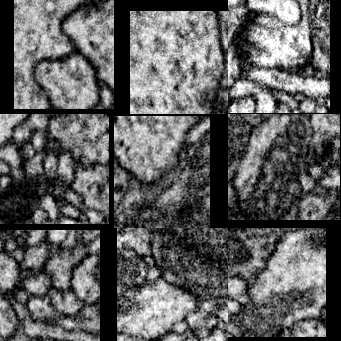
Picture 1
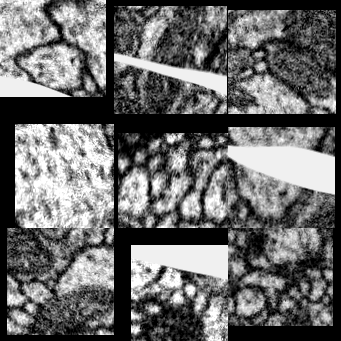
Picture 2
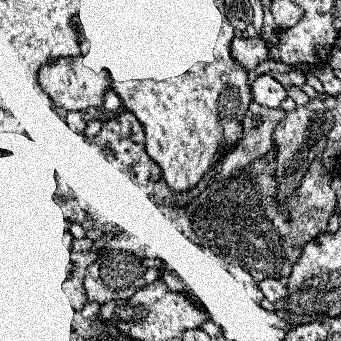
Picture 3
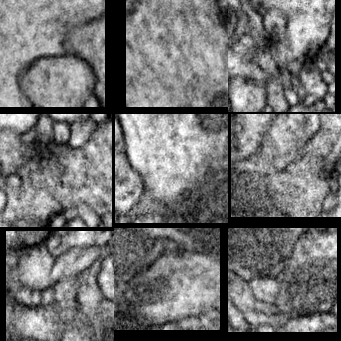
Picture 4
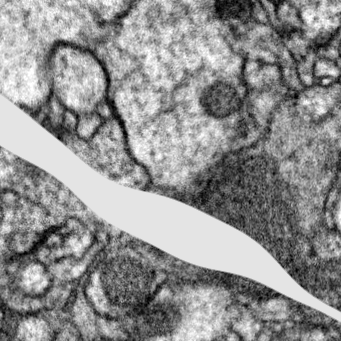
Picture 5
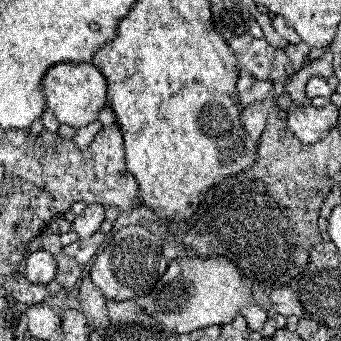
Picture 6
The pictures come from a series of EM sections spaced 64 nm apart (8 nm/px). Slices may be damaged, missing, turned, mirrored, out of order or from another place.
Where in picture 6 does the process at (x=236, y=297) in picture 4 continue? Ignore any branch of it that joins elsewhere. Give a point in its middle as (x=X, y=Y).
(x=256, y=318)

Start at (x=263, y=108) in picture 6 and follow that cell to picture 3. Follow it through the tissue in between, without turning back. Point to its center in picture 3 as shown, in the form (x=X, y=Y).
(x=259, y=122)

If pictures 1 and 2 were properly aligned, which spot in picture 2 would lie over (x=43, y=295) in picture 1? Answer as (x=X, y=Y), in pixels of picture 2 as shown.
(x=169, y=220)

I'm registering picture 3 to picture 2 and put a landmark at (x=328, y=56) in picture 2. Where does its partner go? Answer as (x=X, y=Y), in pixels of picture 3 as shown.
(x=232, y=251)

